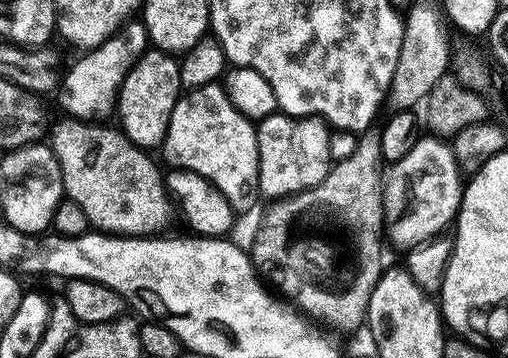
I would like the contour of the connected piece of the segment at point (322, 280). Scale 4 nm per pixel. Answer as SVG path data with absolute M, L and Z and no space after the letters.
M379 130L363 132L356 140L356 151L350 153L350 157L333 162L328 176L321 183L296 195L283 196L271 206L256 231L256 240L250 246L253 267L273 288L276 286L281 291L279 294L296 311L303 313L309 320L317 319L325 323L329 332L363 328L370 305L370 293L374 293L382 274L380 239L382 243L385 230Z

